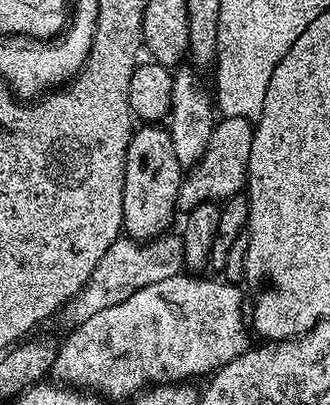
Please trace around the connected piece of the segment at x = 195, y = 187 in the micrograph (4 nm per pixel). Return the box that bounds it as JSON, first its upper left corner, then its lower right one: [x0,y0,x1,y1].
[176,116,253,213]

